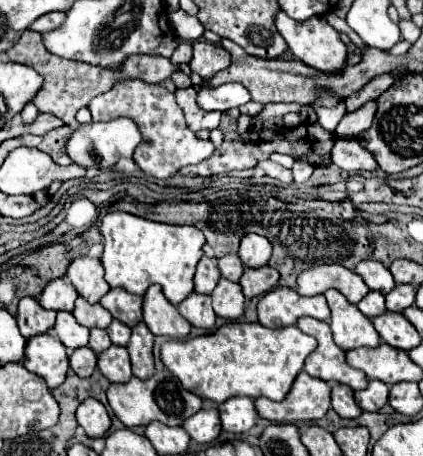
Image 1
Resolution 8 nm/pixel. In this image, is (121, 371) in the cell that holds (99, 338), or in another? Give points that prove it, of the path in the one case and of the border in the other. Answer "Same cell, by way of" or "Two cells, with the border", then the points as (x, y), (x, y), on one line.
Two cells, with the border (98, 356), (101, 353), (107, 351), (107, 349), (109, 349), (109, 347), (111, 347), (112, 344)

